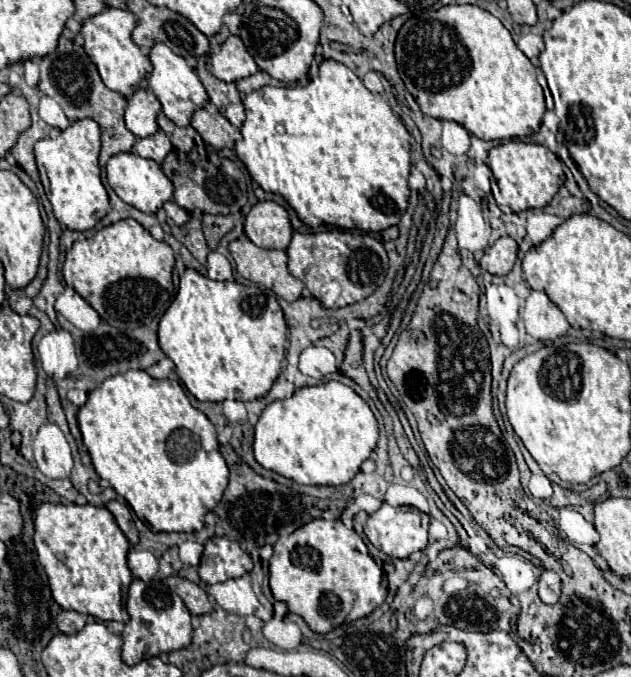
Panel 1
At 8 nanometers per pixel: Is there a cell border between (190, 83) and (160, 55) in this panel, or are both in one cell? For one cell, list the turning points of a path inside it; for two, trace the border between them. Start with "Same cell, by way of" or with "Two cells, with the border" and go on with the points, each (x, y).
Same cell, by way of (179, 64)

